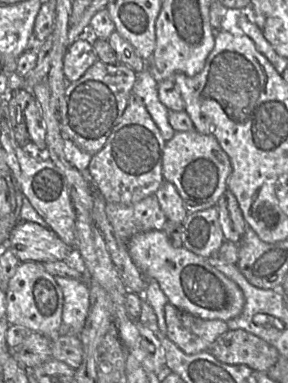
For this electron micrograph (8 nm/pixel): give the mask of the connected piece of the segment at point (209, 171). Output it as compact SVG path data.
M193 129L175 132L173 138L166 142L162 156L163 178L176 187L188 213L216 206L221 195L227 190L231 172L228 155L212 135Z

